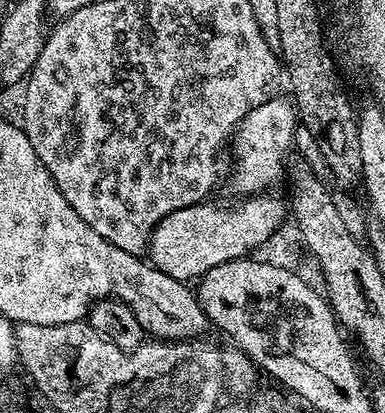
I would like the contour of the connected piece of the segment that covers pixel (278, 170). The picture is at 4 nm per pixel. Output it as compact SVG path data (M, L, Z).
M276 97L265 101L265 105L257 105L253 113L249 113L240 121L233 136L233 166L229 172L229 184L235 197L250 197L266 192L279 179L279 174L284 174L283 158L287 155L287 150L291 147L291 142L295 139L295 127L297 131L297 112L295 104L290 98Z

